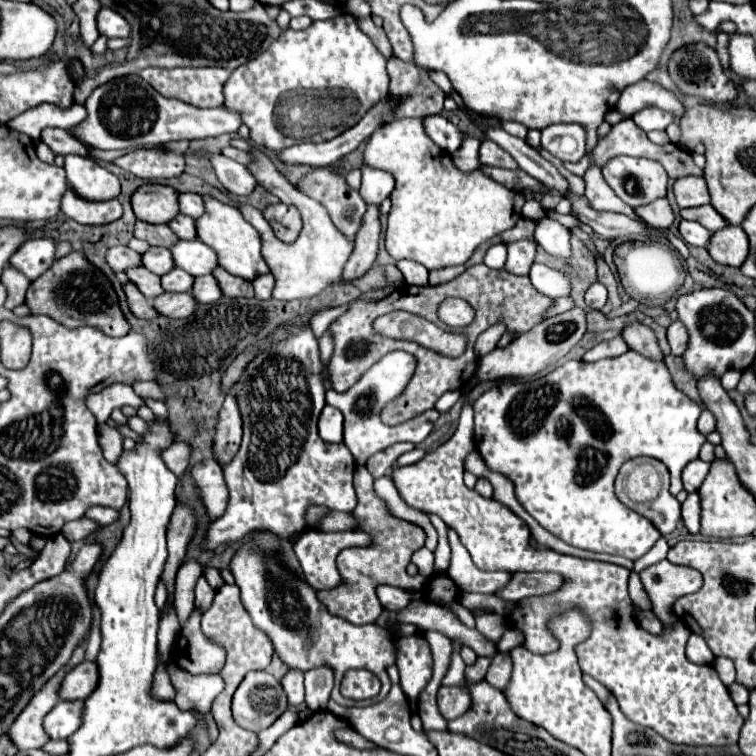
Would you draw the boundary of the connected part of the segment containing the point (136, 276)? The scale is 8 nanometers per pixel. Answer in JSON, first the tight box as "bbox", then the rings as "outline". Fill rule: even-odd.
{"bbox":[126,266,164,298],"outline":[[[138,266],[138,268],[130,268],[126,270],[130,282],[134,282],[138,286],[138,290],[146,296],[146,298],[156,298],[160,294],[164,294],[162,290],[162,284],[160,284],[160,276],[146,270],[144,266]]]}

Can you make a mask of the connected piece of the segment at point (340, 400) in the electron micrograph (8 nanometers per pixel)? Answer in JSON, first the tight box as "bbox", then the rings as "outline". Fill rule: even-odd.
{"bbox":[326,352,438,464],"outline":[[[390,352],[386,354],[378,364],[374,364],[356,384],[354,388],[350,388],[348,392],[340,394],[336,390],[328,390],[326,392],[326,404],[338,408],[344,414],[344,444],[350,448],[350,452],[356,458],[356,464],[366,464],[366,460],[388,448],[390,444],[396,442],[412,442],[412,444],[420,444],[434,428],[434,422],[438,420],[438,410],[426,410],[410,420],[406,420],[404,424],[398,426],[386,426],[380,420],[380,410],[382,406],[386,406],[386,402],[390,402],[392,398],[398,396],[398,392],[402,392],[408,384],[408,380],[414,374],[414,356],[406,354],[406,352]]]}

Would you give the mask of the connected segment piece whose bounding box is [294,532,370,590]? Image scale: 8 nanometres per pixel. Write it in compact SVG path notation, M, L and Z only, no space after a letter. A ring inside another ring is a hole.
M304 532L294 542L294 552L306 582L316 590L330 590L340 584L340 574L334 568L334 552L368 544L370 536L364 532Z

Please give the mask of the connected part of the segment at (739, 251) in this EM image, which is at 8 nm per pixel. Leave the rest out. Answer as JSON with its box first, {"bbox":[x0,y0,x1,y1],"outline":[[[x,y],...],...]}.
{"bbox":[708,226,748,268],"outline":[[[726,226],[712,234],[708,252],[718,264],[738,268],[748,256],[748,236],[740,226]]]}

